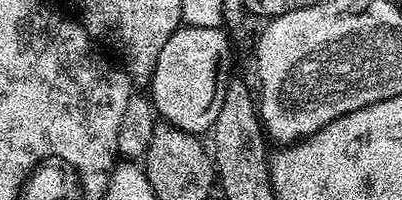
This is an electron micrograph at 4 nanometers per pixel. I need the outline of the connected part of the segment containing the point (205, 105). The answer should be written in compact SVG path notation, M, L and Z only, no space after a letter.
M181 25L162 45L158 65L154 65L152 82L152 107L160 111L168 107L163 120L191 135L203 136L211 132L218 117L218 109L228 88L228 66L232 63L232 43L223 26L189 27Z

